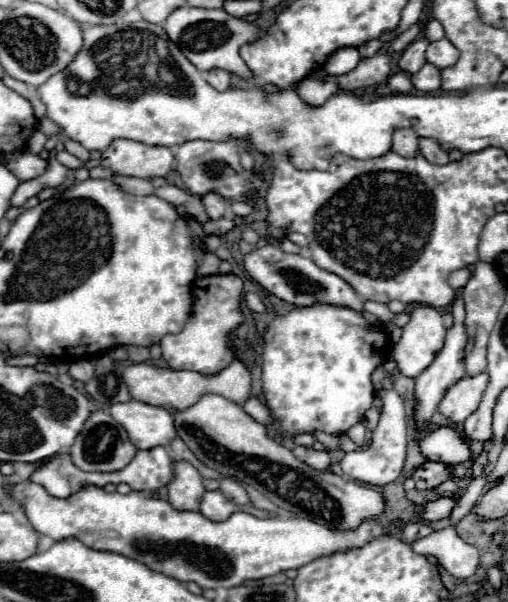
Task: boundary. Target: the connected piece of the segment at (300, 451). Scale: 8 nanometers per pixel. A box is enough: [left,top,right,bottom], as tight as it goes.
[293,445,329,471]

